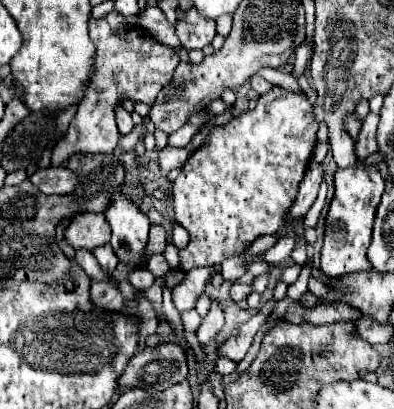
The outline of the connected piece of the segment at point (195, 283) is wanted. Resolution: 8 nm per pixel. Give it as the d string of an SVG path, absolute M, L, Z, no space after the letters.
M221 265L212 267L196 267L185 274L185 280L171 290L173 304L179 312L190 310L195 307L197 296L205 290L206 282L212 274L221 271Z

